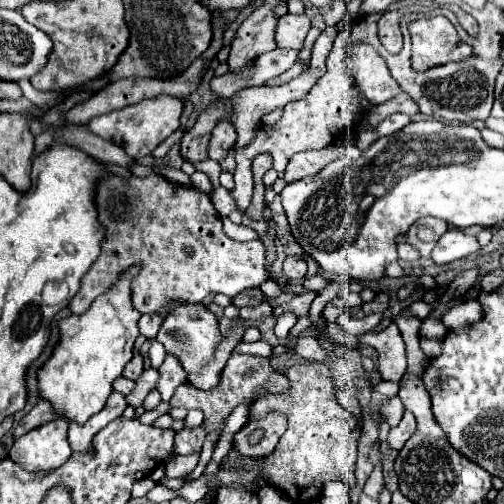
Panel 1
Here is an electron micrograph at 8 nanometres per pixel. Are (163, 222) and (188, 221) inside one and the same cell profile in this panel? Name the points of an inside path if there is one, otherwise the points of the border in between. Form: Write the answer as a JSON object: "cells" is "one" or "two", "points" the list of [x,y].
{"cells":"one","points":[[179,211]]}

